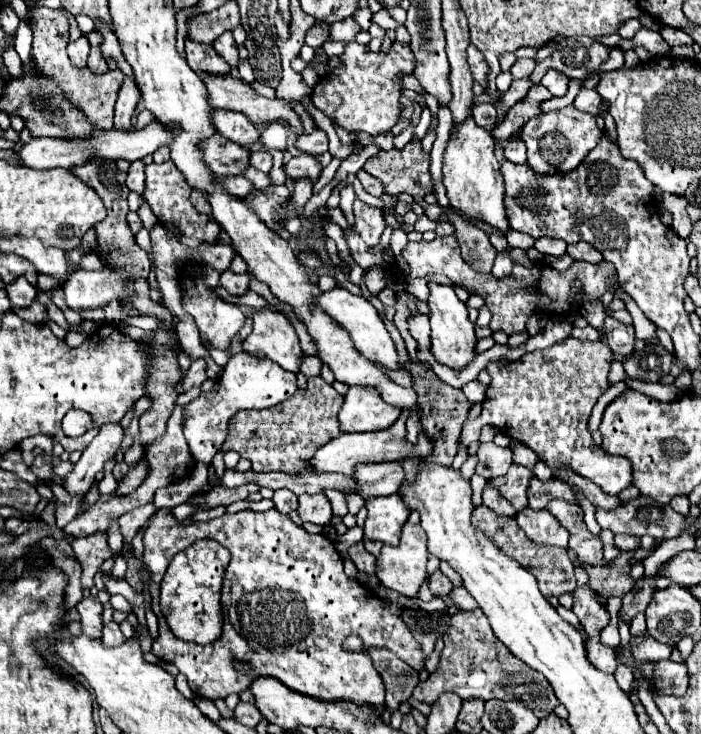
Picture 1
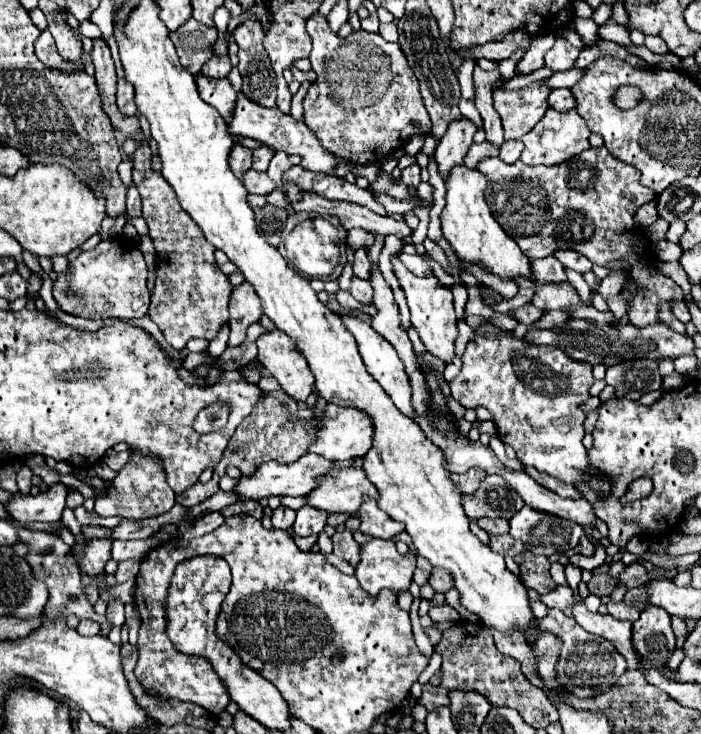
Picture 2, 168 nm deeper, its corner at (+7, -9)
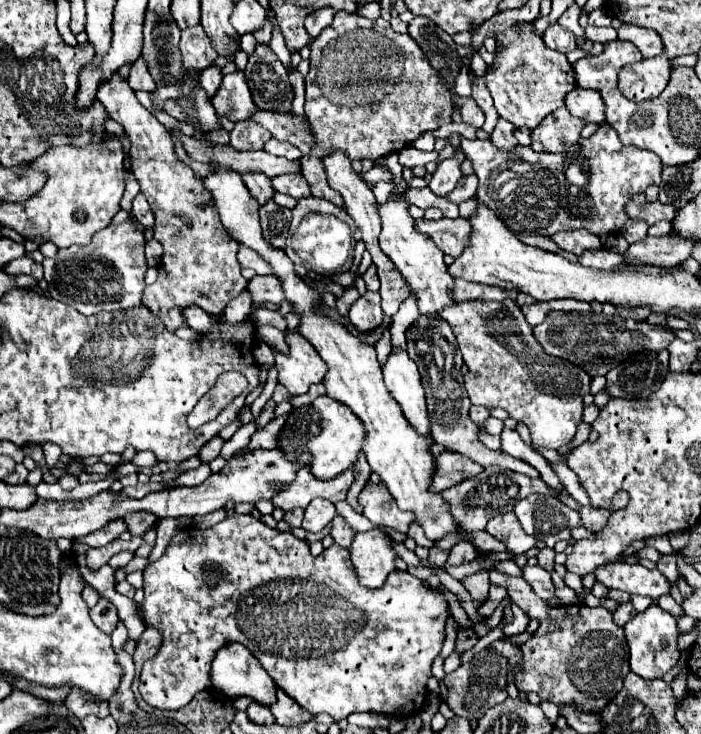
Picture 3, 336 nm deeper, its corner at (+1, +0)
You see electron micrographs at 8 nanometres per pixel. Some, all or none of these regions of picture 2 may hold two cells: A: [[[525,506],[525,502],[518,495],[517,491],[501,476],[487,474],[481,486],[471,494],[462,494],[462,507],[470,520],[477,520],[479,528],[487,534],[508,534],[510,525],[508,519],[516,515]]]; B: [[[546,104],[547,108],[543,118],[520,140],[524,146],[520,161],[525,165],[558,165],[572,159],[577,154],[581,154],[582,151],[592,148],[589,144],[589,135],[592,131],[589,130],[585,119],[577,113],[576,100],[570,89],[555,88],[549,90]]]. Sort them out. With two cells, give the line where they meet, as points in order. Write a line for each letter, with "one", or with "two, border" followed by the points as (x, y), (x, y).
A: two, border (477, 520), (481, 517), (504, 517), (507, 520)
B: two, border (547, 107), (549, 106), (557, 111), (575, 108)

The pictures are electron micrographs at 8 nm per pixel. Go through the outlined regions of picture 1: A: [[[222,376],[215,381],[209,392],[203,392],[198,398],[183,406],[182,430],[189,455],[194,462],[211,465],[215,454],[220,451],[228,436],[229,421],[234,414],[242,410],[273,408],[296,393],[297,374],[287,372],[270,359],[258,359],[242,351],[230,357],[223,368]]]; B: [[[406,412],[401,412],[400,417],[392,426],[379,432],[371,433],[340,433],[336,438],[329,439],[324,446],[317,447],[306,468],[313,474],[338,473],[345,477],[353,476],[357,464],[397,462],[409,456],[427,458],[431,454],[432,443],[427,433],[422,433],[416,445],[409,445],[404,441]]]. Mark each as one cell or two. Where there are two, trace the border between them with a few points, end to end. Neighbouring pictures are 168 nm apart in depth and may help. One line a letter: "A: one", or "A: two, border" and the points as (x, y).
A: one
B: one

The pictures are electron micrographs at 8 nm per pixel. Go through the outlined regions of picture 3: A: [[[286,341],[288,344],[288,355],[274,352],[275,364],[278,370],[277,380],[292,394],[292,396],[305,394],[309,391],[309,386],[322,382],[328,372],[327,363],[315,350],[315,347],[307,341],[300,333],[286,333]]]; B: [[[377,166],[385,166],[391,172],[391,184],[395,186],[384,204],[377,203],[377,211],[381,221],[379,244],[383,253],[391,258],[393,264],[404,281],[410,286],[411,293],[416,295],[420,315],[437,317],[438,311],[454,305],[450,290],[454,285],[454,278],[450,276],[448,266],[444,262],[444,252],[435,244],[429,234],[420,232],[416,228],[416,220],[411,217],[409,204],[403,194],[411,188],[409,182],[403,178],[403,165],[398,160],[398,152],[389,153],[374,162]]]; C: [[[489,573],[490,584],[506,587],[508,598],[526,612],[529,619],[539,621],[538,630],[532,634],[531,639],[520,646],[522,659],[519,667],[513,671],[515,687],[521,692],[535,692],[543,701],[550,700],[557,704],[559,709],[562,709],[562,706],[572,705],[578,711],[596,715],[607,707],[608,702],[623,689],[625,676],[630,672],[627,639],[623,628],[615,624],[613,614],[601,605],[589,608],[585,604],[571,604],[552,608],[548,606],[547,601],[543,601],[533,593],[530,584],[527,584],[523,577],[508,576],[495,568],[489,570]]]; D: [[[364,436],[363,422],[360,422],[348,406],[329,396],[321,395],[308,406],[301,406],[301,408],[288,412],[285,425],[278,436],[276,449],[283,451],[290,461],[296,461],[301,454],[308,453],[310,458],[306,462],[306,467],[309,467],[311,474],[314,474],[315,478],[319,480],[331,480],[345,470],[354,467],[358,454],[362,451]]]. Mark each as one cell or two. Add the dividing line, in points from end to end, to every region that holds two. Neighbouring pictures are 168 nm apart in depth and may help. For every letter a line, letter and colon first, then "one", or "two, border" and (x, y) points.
A: one
B: one
C: one
D: one

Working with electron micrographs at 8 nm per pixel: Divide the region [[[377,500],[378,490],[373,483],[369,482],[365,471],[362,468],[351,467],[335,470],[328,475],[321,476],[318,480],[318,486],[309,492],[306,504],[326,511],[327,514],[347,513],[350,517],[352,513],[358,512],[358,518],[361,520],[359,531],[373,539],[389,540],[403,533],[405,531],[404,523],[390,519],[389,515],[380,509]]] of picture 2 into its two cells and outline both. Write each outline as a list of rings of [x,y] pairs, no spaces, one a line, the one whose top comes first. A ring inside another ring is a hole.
[[[351,467],[321,476],[318,486],[309,492],[306,504],[327,514],[347,513],[350,517],[359,512],[364,496],[378,500],[378,490],[362,468]]]
[[[371,497],[362,498],[358,514],[361,520],[359,531],[367,537],[389,540],[405,531],[404,523],[390,519],[389,515],[380,509],[377,500]]]

